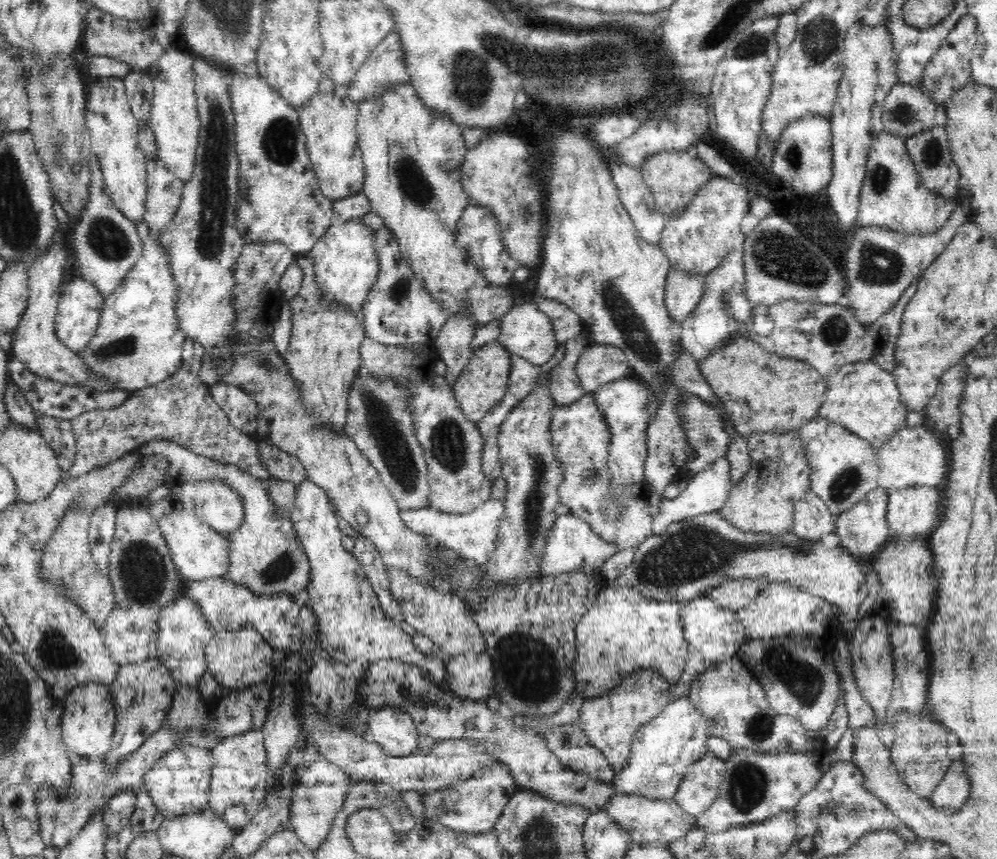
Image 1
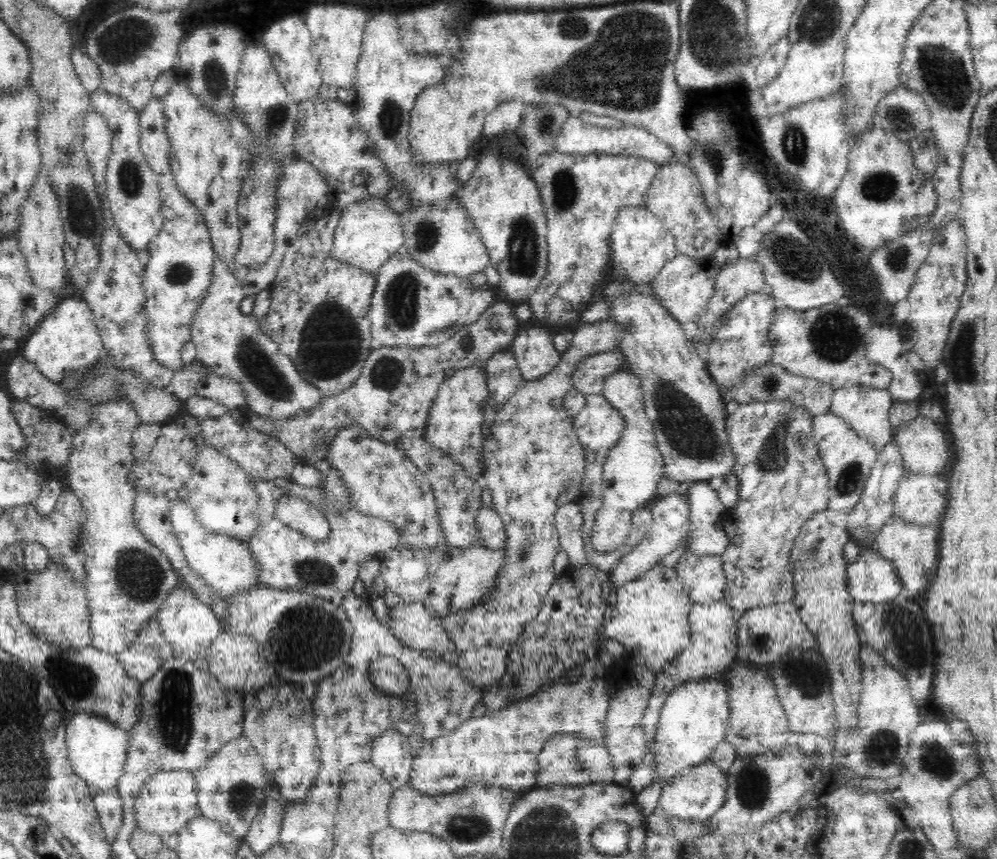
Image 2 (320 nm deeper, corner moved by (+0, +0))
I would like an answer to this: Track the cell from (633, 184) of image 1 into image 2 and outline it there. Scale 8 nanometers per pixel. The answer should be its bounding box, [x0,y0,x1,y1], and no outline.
[611,206,678,285]

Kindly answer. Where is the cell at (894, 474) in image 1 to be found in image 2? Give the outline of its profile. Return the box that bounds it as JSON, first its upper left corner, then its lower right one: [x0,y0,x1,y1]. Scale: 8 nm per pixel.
[894,415,950,474]

